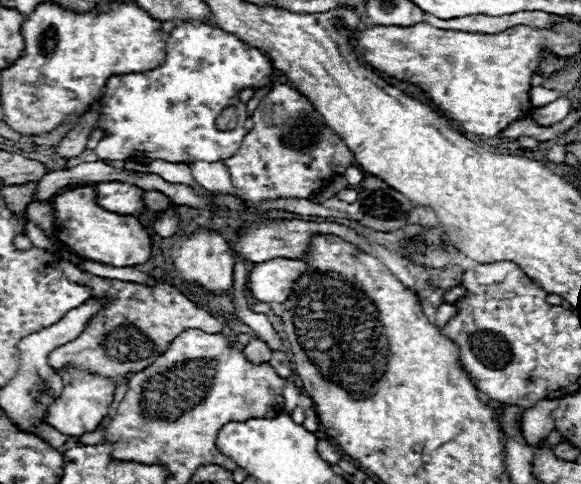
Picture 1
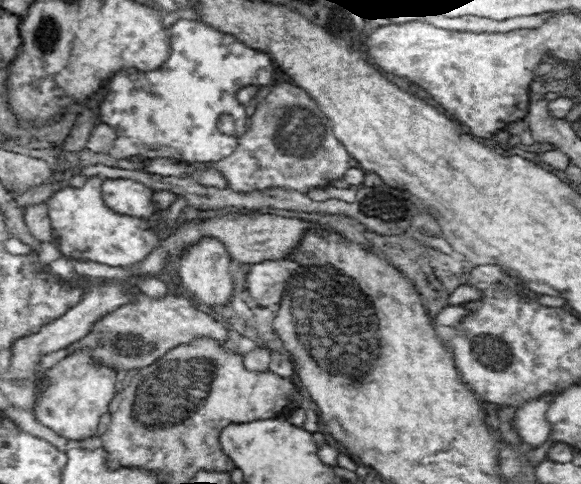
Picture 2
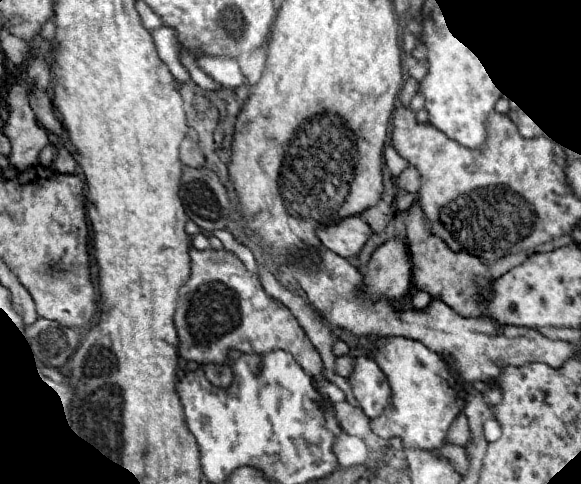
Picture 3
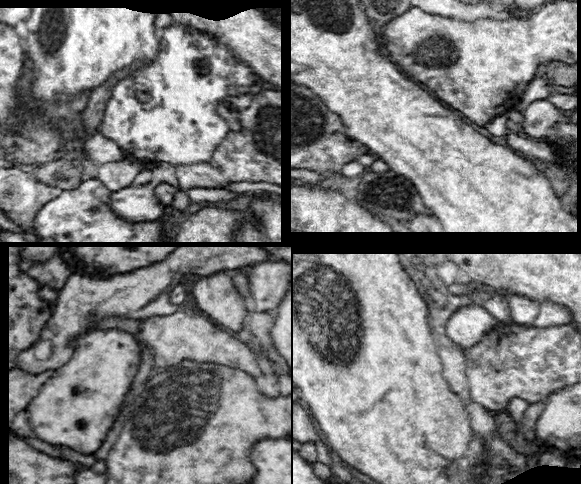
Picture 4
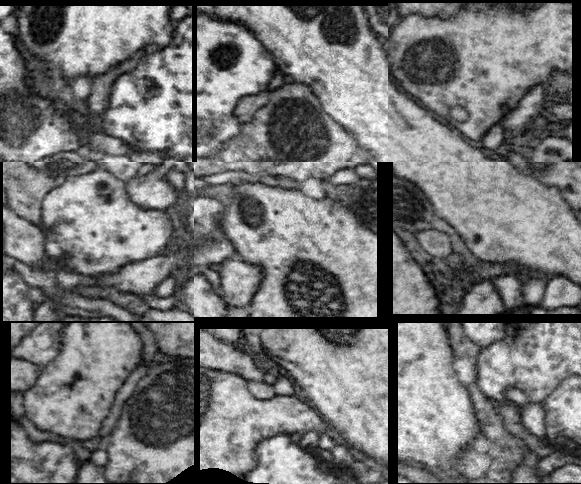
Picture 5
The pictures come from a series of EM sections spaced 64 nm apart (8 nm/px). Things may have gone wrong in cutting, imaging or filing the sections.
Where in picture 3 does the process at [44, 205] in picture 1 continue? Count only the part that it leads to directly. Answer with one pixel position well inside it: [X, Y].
[457, 432]

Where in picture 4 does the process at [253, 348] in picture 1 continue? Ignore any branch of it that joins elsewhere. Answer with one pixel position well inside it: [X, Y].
[270, 386]

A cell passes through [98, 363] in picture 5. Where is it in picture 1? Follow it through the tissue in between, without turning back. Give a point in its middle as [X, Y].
[85, 400]

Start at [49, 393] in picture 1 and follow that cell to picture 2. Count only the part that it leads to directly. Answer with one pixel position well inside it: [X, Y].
[19, 386]

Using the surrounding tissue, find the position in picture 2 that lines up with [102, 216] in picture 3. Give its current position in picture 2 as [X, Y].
[443, 127]

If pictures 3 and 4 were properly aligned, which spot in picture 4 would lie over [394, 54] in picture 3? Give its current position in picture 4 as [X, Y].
[351, 462]

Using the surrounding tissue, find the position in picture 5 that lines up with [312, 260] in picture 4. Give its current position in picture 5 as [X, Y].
[297, 251]

